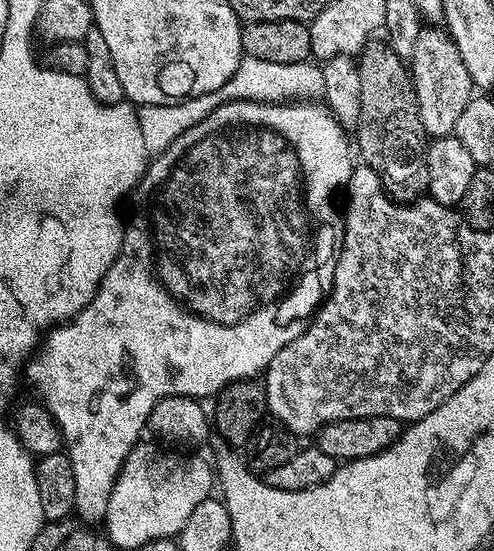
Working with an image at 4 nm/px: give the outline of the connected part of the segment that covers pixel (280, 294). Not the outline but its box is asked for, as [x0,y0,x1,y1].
[23,101,355,526]

